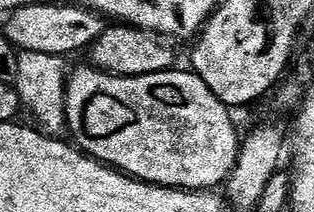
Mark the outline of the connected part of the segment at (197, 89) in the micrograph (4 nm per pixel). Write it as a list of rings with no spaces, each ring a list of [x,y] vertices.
[[[85,67],[69,74],[65,84],[65,117],[68,126],[69,136],[73,144],[95,161],[100,161],[110,168],[125,173],[127,177],[136,177],[139,181],[146,181],[149,185],[162,185],[166,189],[188,189],[191,191],[214,191],[219,188],[234,170],[234,164],[238,158],[238,147],[240,144],[240,132],[230,122],[231,110],[221,101],[212,95],[208,83],[200,79],[193,71],[181,73],[178,67],[167,69],[165,73],[153,73],[152,75],[140,75],[139,77],[113,77],[111,73],[104,73],[101,69]]]

